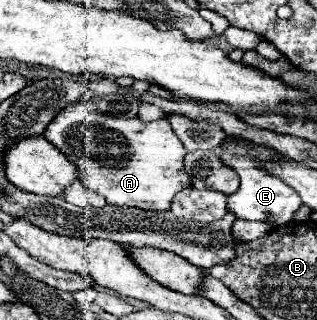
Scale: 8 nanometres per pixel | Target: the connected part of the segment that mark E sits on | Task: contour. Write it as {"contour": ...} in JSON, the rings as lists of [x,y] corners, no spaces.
{"contour":[[[225,150],[219,156],[219,160],[223,162],[223,166],[235,170],[241,178],[239,190],[235,194],[227,196],[227,210],[233,212],[235,218],[239,218],[239,220],[263,220],[263,222],[267,218],[273,218],[275,226],[283,226],[283,224],[289,224],[293,220],[295,210],[301,206],[301,198],[289,184],[285,184],[279,176],[271,176],[259,162],[255,162],[249,156],[237,156],[237,154],[231,154]]]}

